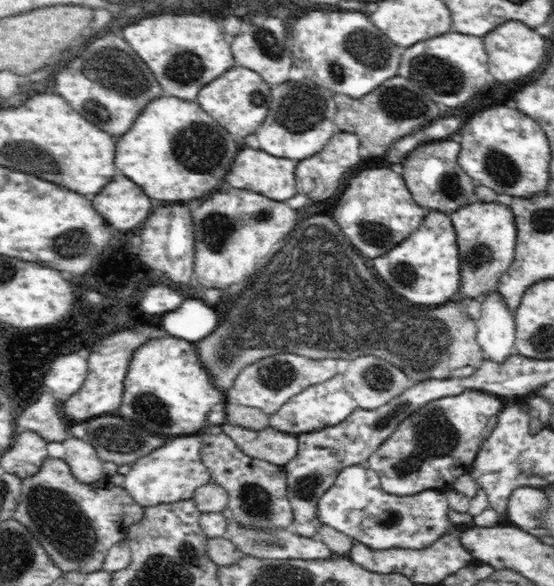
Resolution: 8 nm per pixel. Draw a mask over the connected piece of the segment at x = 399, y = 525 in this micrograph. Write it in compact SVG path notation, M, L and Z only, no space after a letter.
M353 464L343 469L322 497L317 499L319 520L354 540L373 549L425 549L445 531L458 528L447 520L449 511L446 491L425 489L411 496L383 491L378 474L365 464Z

